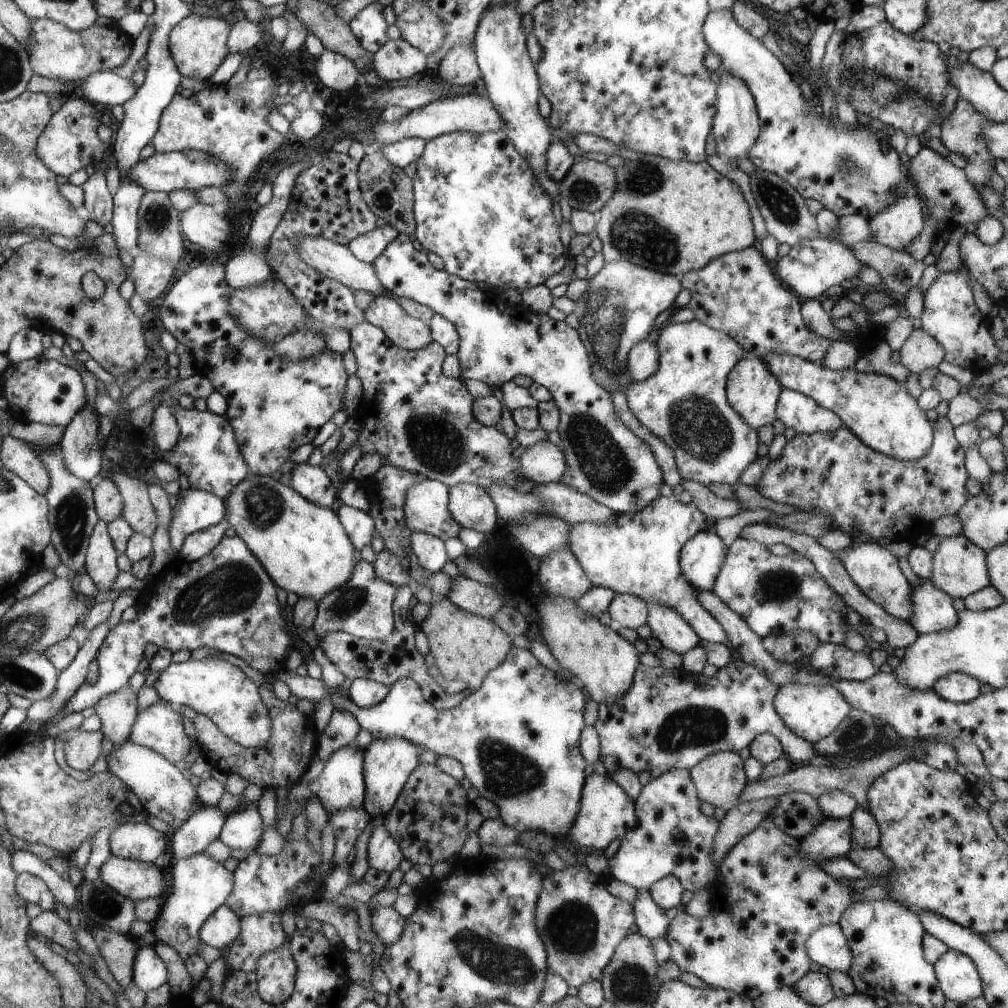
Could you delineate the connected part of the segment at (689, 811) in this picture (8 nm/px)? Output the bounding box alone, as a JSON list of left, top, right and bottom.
[608,769,719,892]

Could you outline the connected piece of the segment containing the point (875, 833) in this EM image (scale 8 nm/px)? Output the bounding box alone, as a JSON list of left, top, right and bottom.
[849,806,880,848]

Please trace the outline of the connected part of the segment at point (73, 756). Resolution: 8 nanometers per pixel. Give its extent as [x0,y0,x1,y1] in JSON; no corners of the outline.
[65,733,103,771]

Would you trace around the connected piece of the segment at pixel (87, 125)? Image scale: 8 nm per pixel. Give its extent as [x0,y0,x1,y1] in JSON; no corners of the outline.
[37,94,108,177]

